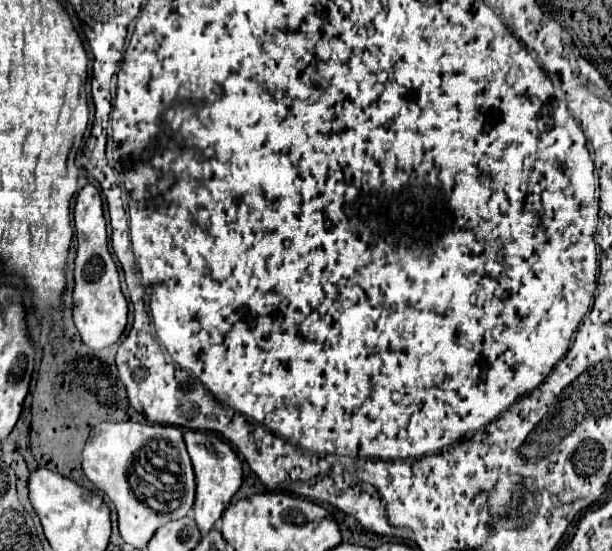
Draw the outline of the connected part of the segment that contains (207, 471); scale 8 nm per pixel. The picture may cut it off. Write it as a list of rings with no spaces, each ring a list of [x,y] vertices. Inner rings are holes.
[[[185,431],[185,445],[193,461],[195,481],[197,481],[197,495],[195,495],[195,505],[193,505],[195,521],[201,533],[207,535],[213,529],[215,521],[221,519],[231,497],[239,491],[243,483],[243,469],[241,469],[241,461],[237,459],[235,451],[217,435],[203,433],[203,431]]]

